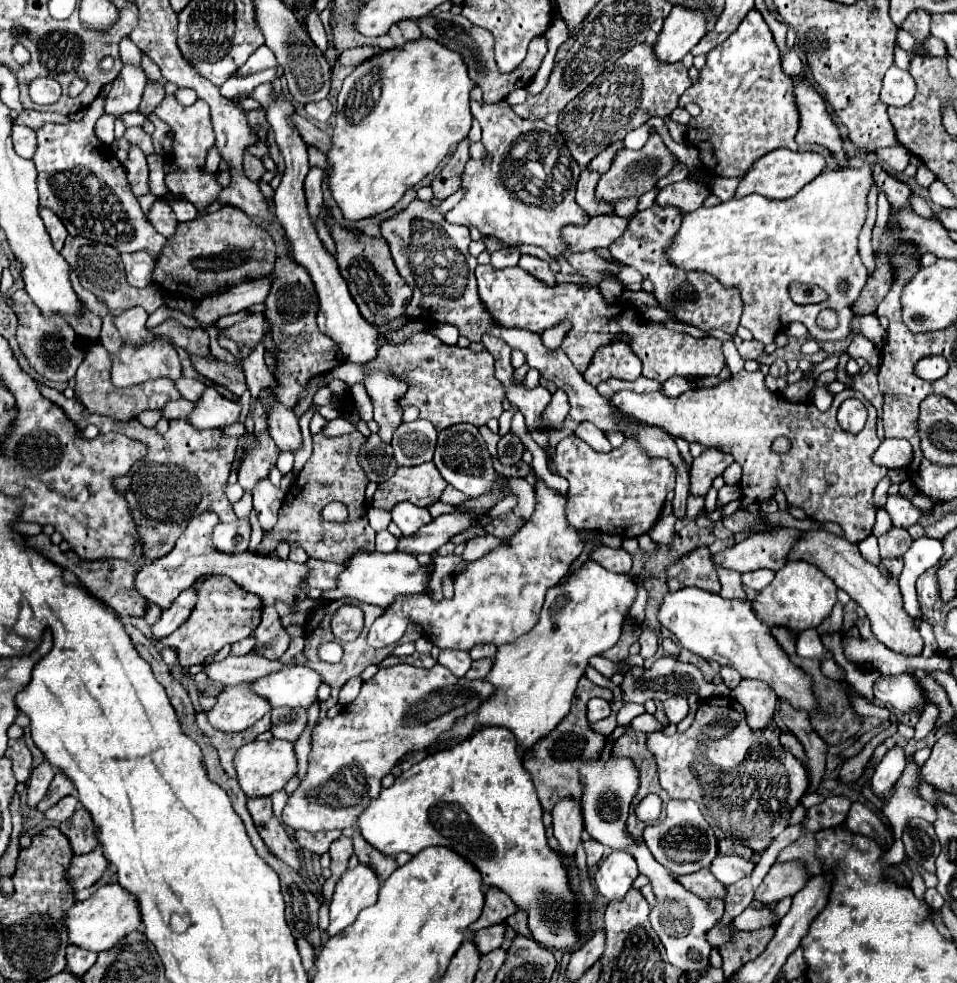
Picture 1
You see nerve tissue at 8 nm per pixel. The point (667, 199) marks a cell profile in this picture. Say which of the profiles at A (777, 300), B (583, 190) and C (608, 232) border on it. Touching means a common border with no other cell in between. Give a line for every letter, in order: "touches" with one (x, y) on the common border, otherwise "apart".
A: touches (693, 211)
B: apart
C: apart

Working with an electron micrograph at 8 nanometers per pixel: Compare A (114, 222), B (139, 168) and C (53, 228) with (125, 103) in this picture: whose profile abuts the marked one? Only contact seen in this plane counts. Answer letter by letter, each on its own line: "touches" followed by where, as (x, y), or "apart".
A: touches (104, 104)
B: apart
C: apart

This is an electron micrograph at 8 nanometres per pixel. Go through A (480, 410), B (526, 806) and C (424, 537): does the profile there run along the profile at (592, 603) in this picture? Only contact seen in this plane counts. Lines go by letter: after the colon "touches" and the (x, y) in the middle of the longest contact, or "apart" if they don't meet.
A: apart
B: touches (510, 731)
C: apart

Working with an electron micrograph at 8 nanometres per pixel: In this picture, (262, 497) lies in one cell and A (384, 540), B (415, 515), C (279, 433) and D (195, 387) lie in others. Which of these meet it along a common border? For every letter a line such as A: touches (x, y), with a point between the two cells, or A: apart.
A: apart
B: apart
C: apart
D: apart

